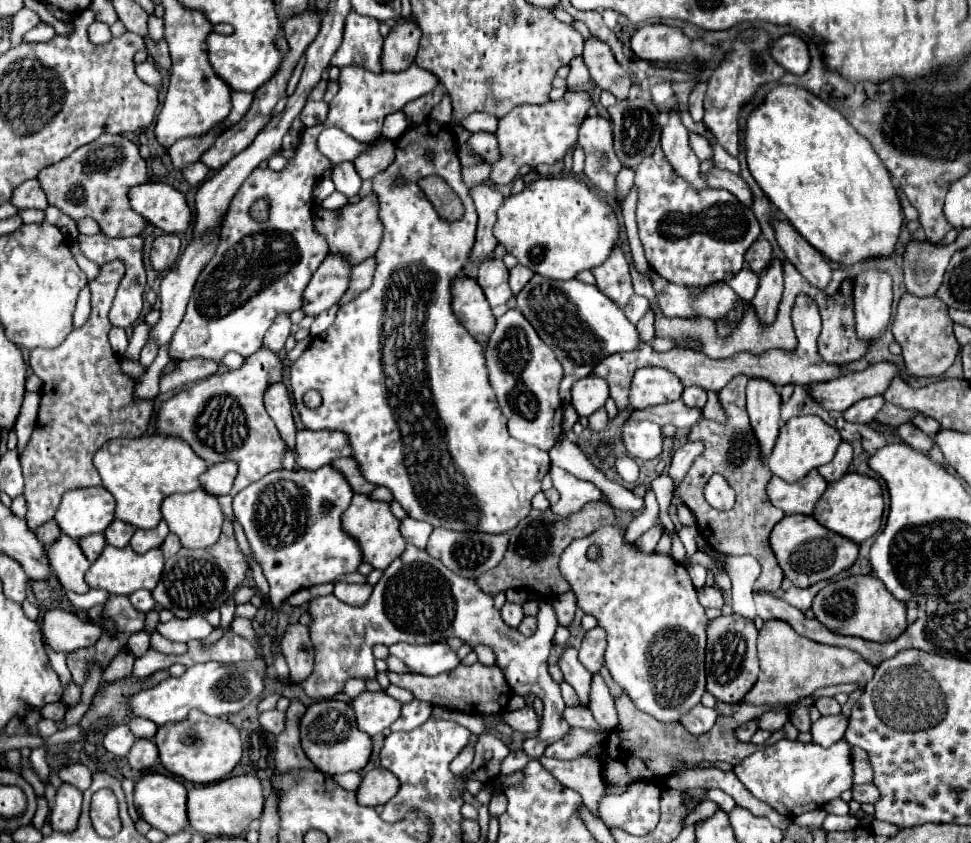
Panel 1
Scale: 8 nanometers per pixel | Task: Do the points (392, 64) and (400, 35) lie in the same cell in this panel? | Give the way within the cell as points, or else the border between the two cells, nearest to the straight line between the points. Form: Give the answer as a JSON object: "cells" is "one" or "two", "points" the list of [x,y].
{"cells":"one","points":[[399,54]]}

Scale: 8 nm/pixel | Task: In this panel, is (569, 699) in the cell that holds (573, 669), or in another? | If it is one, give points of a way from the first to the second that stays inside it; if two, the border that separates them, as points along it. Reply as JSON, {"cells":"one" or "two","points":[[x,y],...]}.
{"cells":"two","points":[[564,680],[566,680],[576,690],[579,699],[579,706]]}

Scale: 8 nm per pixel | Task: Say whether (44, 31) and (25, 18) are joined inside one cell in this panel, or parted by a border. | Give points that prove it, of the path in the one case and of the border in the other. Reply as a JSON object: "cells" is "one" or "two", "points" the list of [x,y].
{"cells":"two","points":[[21,44],[21,38],[24,36],[24,33],[27,33],[43,21]]}

